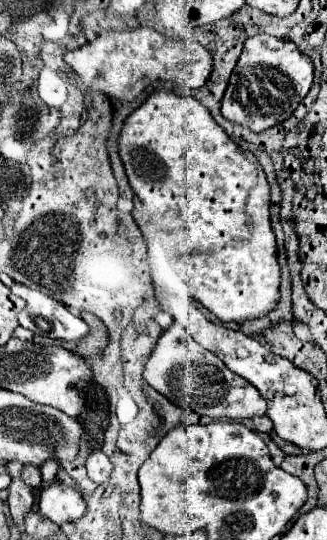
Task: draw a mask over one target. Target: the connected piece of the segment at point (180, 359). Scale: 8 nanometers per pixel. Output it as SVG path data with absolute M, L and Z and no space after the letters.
M172 322L172 326L160 334L154 350L148 356L142 376L170 402L190 408L200 416L244 420L266 414L266 402L258 390L244 378L230 372L216 354L192 340L192 336L188 336L178 322Z

